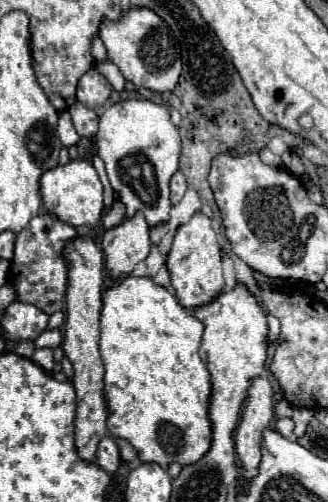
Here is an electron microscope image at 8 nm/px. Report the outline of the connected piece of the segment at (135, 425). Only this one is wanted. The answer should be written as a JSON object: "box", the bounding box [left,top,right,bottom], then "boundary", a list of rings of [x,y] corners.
{"box":[101,275,211,467],"boundary":[[[125,275],[119,283],[103,291],[101,357],[105,365],[103,393],[109,409],[107,431],[113,437],[127,439],[135,447],[137,457],[145,463],[151,461],[167,467],[177,461],[181,465],[191,465],[211,447],[211,427],[207,415],[211,375],[199,357],[201,335],[203,323],[183,309],[169,289],[153,283],[151,277]]]}

